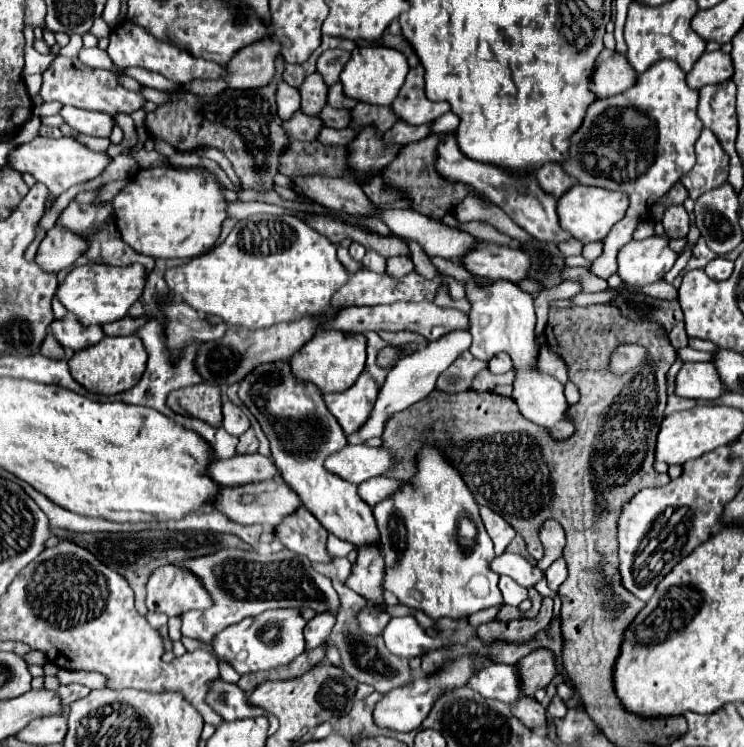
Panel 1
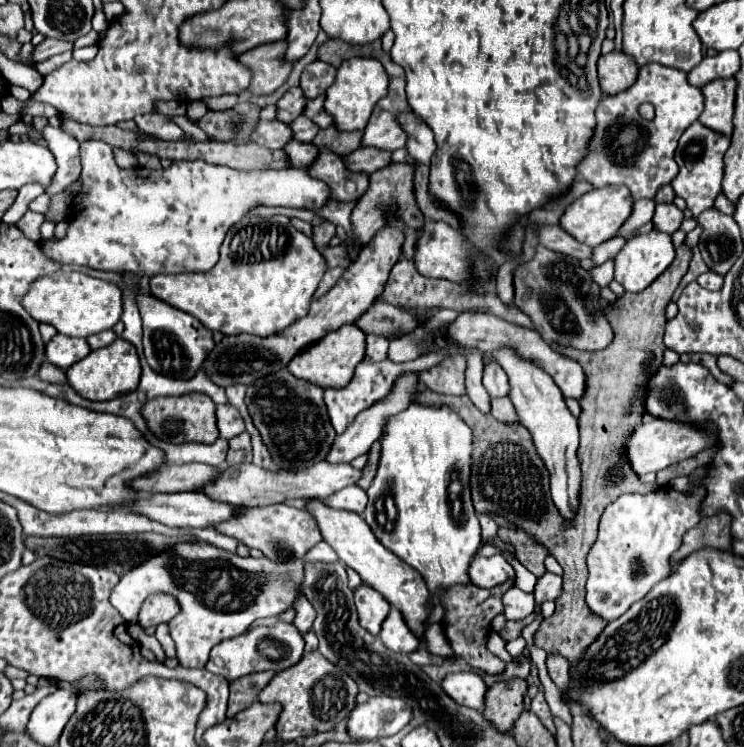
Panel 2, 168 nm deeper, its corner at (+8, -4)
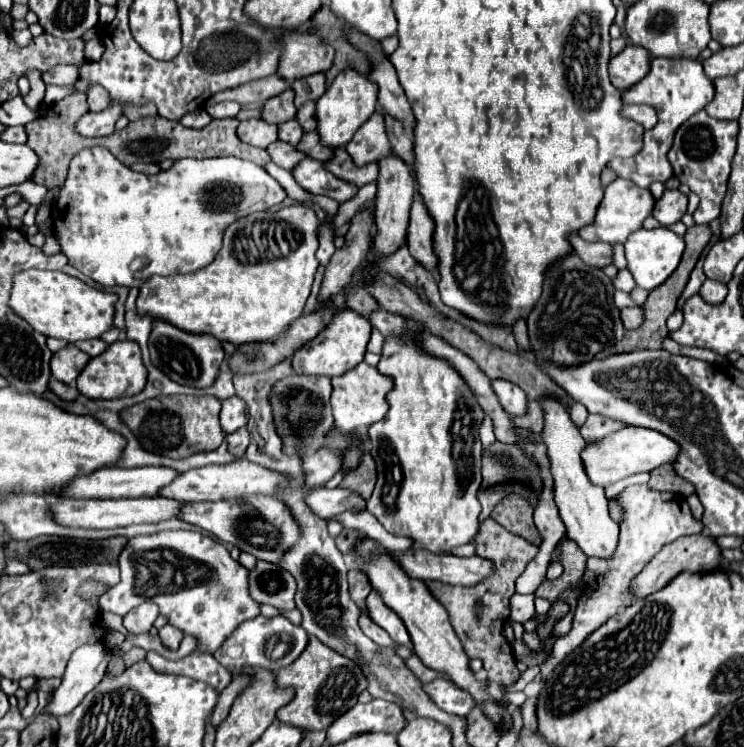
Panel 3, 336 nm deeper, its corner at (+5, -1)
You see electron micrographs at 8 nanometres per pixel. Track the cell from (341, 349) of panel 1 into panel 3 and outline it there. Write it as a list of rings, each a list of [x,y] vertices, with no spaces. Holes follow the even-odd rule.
[[[346,308],[338,312],[336,318],[324,328],[324,332],[320,332],[320,336],[316,336],[312,342],[296,350],[296,354],[292,356],[294,372],[308,376],[330,376],[330,378],[346,374],[364,360],[366,344],[370,340],[370,330],[372,324],[366,318],[360,318],[360,314],[356,314],[354,310]]]

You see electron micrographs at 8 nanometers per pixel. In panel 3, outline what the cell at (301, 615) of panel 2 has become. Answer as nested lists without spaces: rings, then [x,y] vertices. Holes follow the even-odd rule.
[[[258,560],[256,568],[252,570],[252,598],[256,598],[260,604],[272,604],[280,610],[290,612],[296,608],[294,596],[294,576],[278,564]]]

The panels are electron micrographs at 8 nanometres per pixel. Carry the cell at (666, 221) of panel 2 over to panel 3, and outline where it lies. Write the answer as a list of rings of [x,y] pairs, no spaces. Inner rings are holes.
[[[666,190],[664,196],[656,202],[652,216],[662,224],[662,226],[672,226],[676,224],[684,214],[686,214],[686,204],[688,198],[680,194],[678,190]]]

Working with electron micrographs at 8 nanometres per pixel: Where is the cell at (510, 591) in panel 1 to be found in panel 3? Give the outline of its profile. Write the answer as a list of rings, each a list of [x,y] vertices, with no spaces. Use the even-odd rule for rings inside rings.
[[[514,594],[510,598],[510,620],[526,622],[534,616],[534,594]]]

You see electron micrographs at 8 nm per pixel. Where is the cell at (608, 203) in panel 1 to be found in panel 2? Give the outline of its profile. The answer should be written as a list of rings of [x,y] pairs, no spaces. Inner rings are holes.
[[[609,185],[603,189],[593,189],[583,197],[575,199],[561,217],[561,227],[573,235],[577,241],[583,241],[589,247],[597,247],[603,241],[609,241],[619,235],[621,225],[629,219],[633,211],[633,197],[625,185]]]

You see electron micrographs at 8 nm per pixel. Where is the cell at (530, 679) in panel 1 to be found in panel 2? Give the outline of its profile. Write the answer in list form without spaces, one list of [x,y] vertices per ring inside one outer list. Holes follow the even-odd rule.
[[[507,679],[495,683],[485,693],[485,717],[497,725],[501,731],[511,731],[513,723],[523,711],[523,695],[527,691],[527,681]]]

